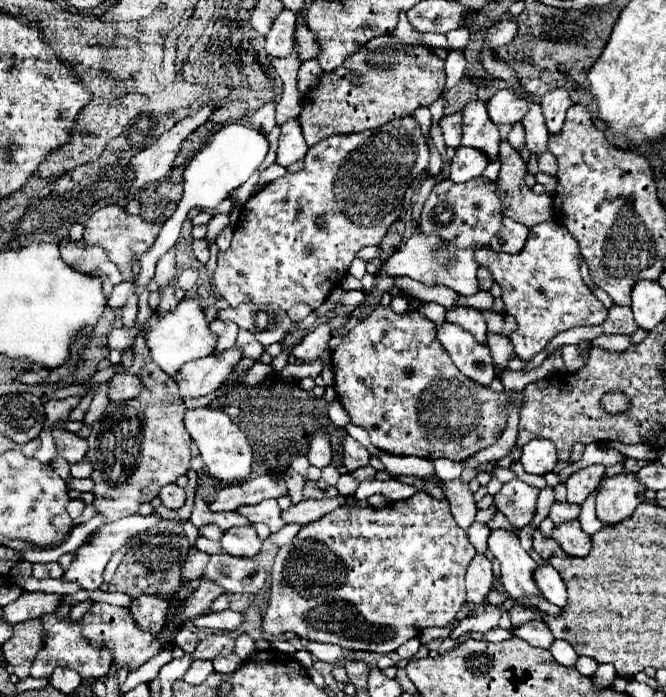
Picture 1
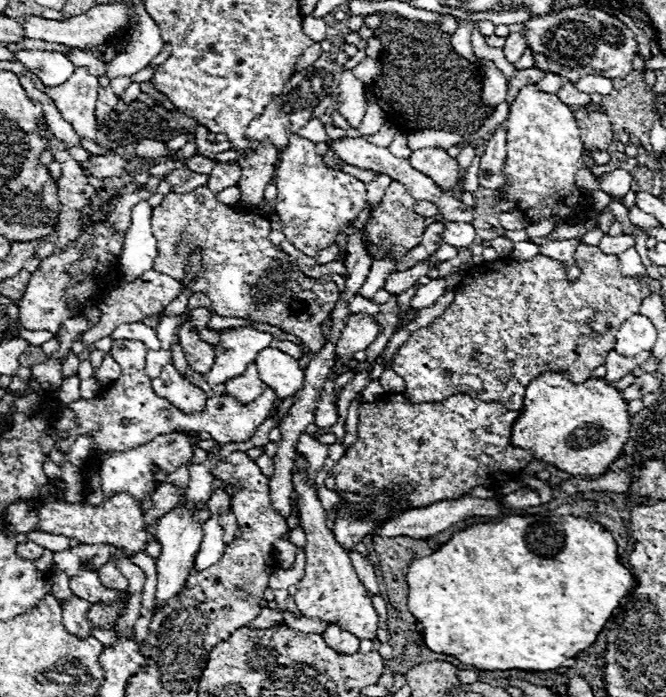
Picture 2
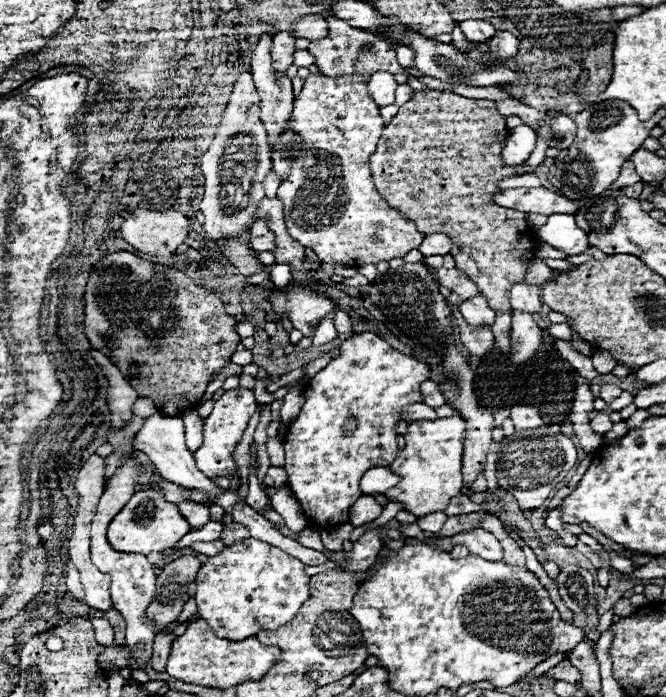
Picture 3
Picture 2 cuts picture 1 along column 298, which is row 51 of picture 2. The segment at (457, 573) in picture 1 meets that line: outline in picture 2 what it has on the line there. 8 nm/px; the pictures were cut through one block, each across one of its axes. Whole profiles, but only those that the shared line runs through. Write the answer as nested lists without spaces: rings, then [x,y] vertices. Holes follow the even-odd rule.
[[[574,6],[574,8],[562,8],[554,10],[548,16],[534,16],[524,22],[522,36],[526,38],[528,48],[534,54],[534,60],[538,64],[538,54],[546,58],[546,66],[538,66],[544,72],[552,72],[558,76],[564,76],[568,82],[578,82],[582,74],[588,74],[588,66],[602,74],[604,78],[626,78],[634,68],[632,60],[638,50],[636,34],[622,24],[616,16],[606,14],[596,8],[586,6]]]

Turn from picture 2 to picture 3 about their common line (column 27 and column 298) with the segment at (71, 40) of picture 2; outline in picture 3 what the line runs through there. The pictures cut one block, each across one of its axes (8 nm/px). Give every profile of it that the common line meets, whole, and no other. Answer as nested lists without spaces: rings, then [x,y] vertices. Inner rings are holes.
[[[308,14],[304,18],[300,18],[292,28],[296,38],[308,38],[308,40],[314,40],[314,38],[324,38],[328,34],[328,20],[322,18],[320,14]]]

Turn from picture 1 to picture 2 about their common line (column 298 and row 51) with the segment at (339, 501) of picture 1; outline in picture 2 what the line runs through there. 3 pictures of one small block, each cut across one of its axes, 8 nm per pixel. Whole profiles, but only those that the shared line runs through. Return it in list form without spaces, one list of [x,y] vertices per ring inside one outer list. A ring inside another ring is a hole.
[[[510,34],[510,36],[506,36],[506,44],[504,44],[504,56],[506,56],[506,60],[508,62],[516,62],[516,60],[520,60],[520,56],[524,54],[524,50],[526,50],[526,40],[520,36],[520,34]]]

